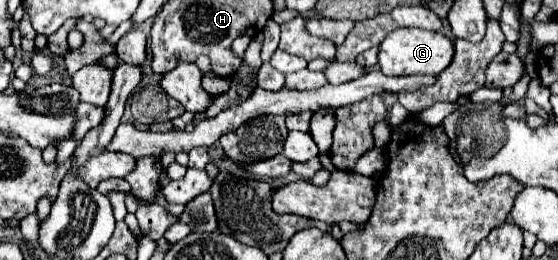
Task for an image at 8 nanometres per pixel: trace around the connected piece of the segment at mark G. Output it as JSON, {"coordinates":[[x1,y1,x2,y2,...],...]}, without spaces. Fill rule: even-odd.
{"coordinates":[[404,27,392,31,380,45,378,63,386,75,440,75,454,57,454,43,440,31,422,31,416,27]]}

